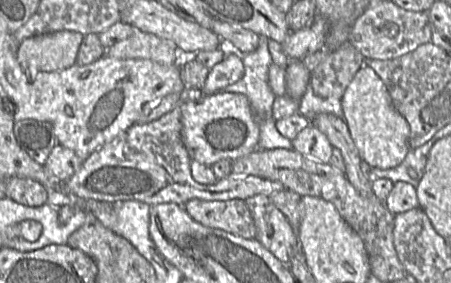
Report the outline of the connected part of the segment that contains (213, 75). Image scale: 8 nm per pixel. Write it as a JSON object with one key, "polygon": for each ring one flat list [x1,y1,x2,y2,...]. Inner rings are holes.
{"polygon":[[230,50,222,61,209,69,206,81,200,90,203,95,220,92,220,89,238,81,244,73,242,56]]}

